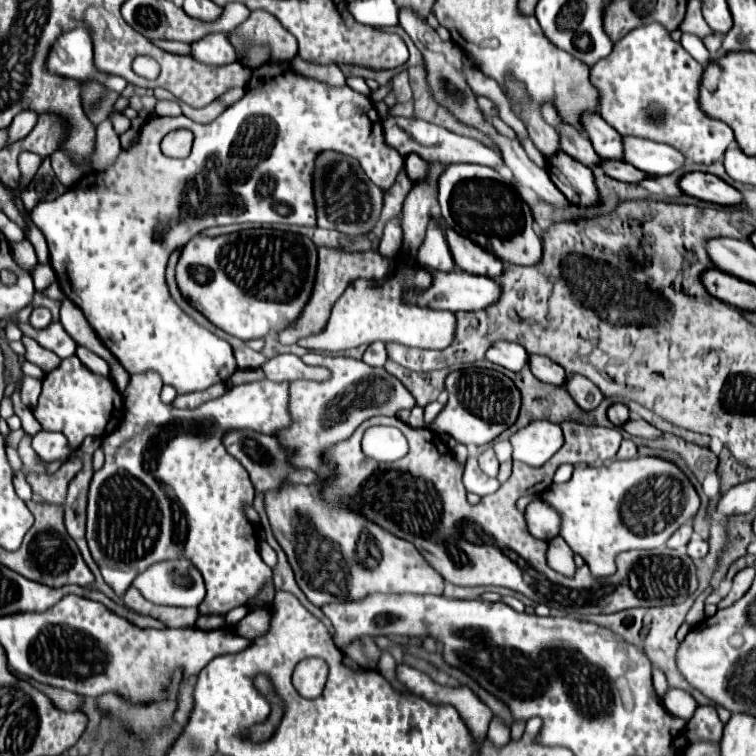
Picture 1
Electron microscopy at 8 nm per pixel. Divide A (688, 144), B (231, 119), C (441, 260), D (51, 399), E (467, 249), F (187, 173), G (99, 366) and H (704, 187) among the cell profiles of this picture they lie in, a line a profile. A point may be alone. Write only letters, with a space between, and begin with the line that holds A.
A
B F
C
D
E
G
H

